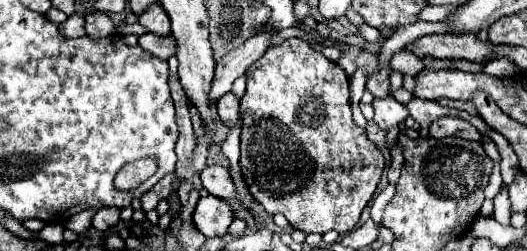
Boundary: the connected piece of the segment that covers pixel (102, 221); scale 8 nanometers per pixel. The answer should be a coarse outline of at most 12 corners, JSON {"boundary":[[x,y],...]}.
{"boundary":[[102,207],[92,217],[92,227],[108,231],[120,221],[120,209]]}

